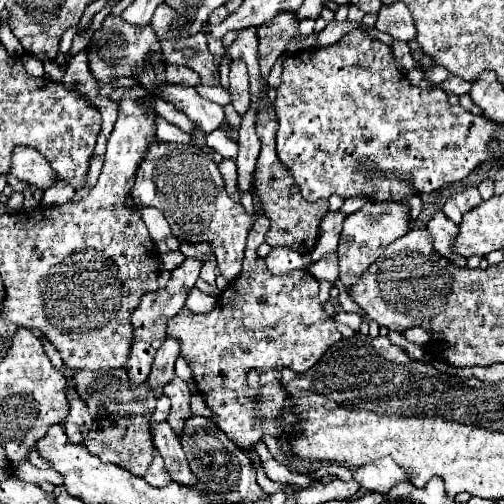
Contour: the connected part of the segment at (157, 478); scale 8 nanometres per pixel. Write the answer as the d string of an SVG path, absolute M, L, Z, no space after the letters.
M160 454L154 456L154 460L152 460L148 472L144 474L144 478L150 485L156 486L156 488L164 488L166 484L169 484L171 477L166 472L166 468L164 468L164 460L162 460Z

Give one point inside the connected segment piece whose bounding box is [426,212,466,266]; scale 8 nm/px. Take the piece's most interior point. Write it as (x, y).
(442, 229)

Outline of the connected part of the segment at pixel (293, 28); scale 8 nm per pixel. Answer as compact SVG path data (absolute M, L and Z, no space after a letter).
M278 12L270 22L258 26L258 40L260 40L260 68L262 78L266 80L274 62L286 50L291 40L296 40L298 20L293 12Z

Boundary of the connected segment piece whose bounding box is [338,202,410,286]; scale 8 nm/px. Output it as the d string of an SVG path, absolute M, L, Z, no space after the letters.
M372 202L360 208L358 212L346 216L338 244L342 284L344 286L354 284L354 280L358 280L358 274L362 274L384 252L388 244L392 244L394 240L408 232L408 222L410 222L408 208L396 202Z

